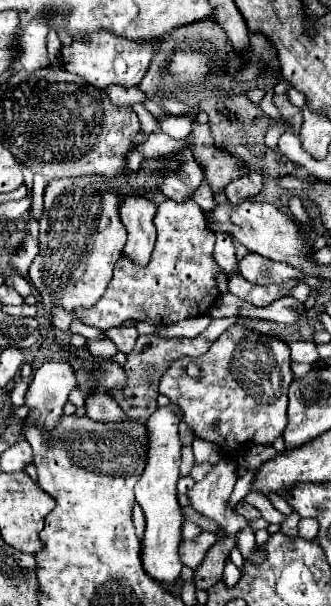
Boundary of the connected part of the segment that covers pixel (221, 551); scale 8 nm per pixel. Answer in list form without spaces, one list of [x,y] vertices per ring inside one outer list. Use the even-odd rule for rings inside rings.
[[[224,537],[214,547],[210,547],[206,551],[204,561],[194,571],[194,585],[196,585],[196,589],[208,589],[212,583],[222,579],[224,561],[228,559],[228,555],[230,555],[234,545],[236,545],[234,537]]]

